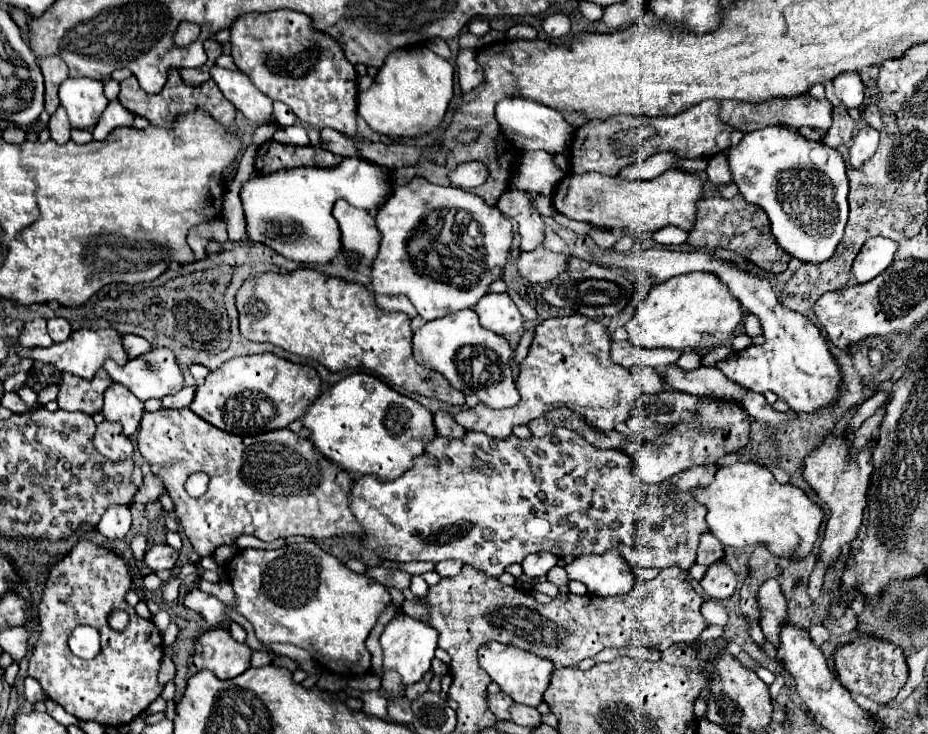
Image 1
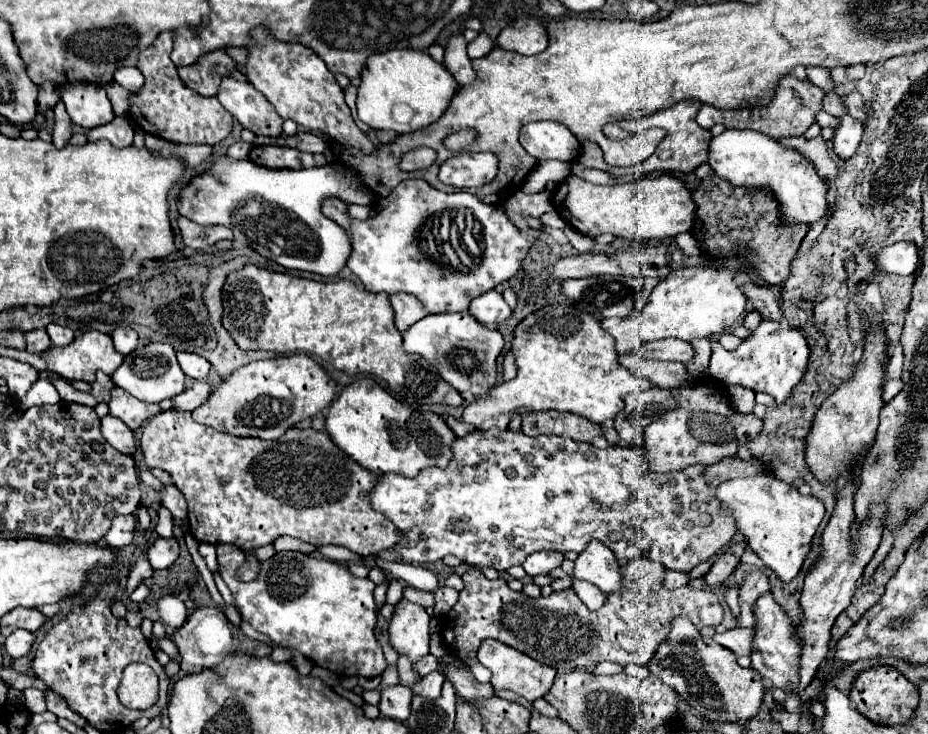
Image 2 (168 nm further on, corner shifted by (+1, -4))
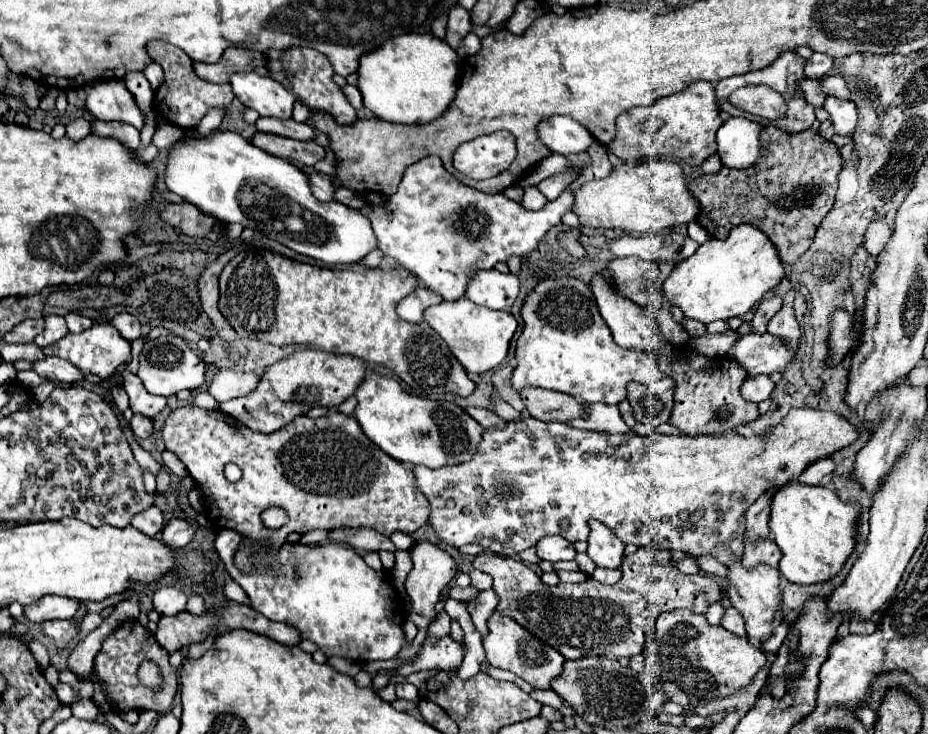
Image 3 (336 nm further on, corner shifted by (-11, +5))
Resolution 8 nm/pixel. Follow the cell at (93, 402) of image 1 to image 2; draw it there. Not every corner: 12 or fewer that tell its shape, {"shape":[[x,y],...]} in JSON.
{"shape":[[99,372],[93,394],[99,402],[109,402],[115,388],[111,376]]}

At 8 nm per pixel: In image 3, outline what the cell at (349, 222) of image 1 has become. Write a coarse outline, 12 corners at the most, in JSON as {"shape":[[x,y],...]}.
{"shape":[[303,167],[319,201],[335,201],[329,175]]}

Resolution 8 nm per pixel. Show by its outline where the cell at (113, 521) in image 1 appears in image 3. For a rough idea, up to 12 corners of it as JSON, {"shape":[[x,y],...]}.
{"shape":[[157,507],[133,515],[129,525],[155,537],[163,529]]}

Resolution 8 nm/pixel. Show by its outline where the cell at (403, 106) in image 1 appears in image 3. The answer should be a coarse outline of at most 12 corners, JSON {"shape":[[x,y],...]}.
{"shape":[[399,35],[359,59],[363,105],[429,123],[453,103],[459,55]]}

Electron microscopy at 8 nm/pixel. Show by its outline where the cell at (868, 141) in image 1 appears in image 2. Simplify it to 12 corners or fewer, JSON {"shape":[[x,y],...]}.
{"shape":[[841,116],[833,134],[833,150],[847,160],[863,136],[863,124]]}

